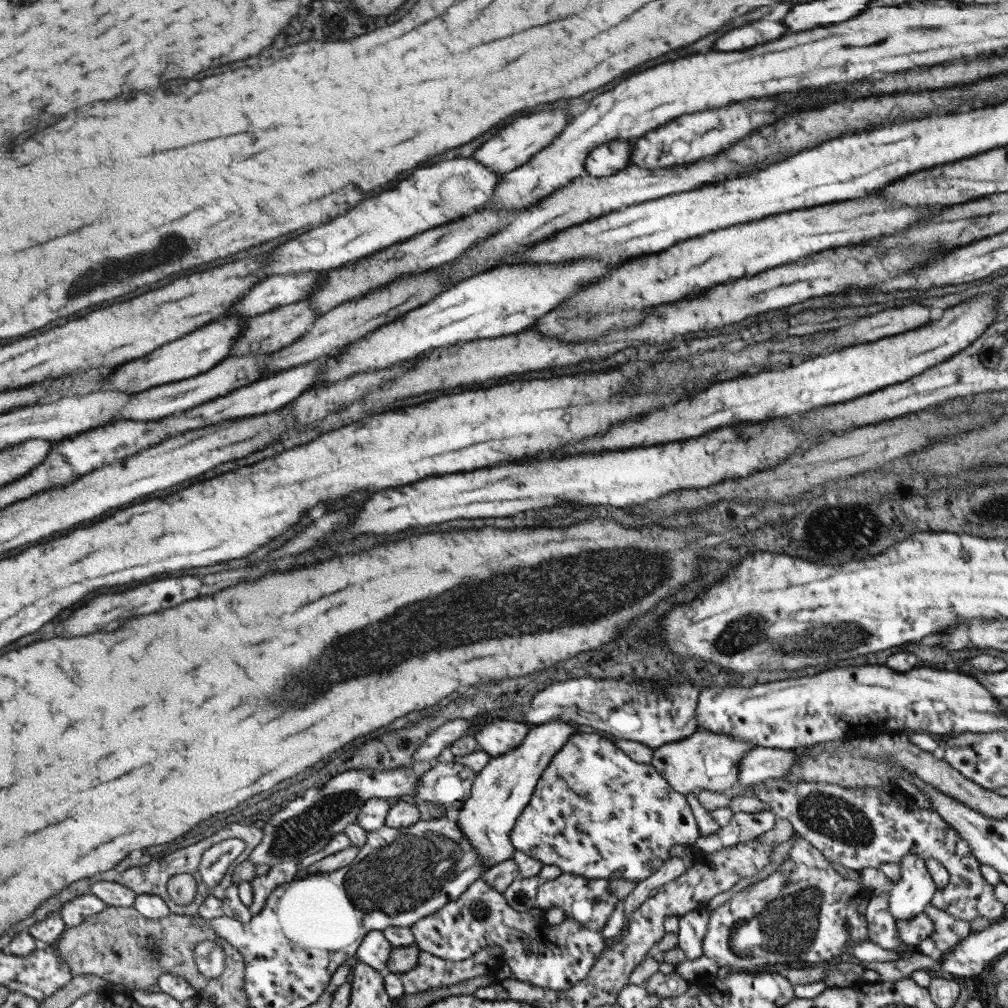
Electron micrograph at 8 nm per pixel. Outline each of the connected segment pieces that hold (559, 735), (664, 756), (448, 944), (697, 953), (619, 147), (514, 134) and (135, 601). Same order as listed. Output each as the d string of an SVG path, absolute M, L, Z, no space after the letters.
M549 720L531 726L521 744L501 756L491 757L483 769L475 775L470 786L470 795L453 813L458 828L466 841L474 848L478 858L491 866L511 859L514 851L509 833L522 813L523 807L531 798L537 780L550 758L563 746L569 736L575 734L574 722L568 720Z
M696 730L688 737L671 741L652 751L650 764L679 794L686 795L702 790L723 792L736 786L736 770L739 759L752 749L751 743L744 743L732 736Z
M480 878L475 879L467 888L450 903L445 903L433 915L424 916L410 926L414 944L419 950L428 952L443 960L460 961L472 955L479 947L497 945L502 954L503 961L513 978L535 987L550 988L552 992L563 992L573 984L579 984L591 972L591 966L601 956L604 936L594 929L585 928L576 920L565 918L559 925L546 925L543 913L540 916L530 916L530 912L517 911L490 885L485 884Z
M689 911L678 917L678 930L676 946L679 947L685 958L695 960L702 955L701 941L707 926L707 912L699 914Z
M611 140L595 147L587 154L582 164L584 173L589 176L602 177L621 170L629 165L631 147L634 147L632 140Z
M551 110L551 112L539 112L533 116L523 116L499 130L491 140L487 140L483 146L479 146L473 152L473 160L480 162L485 168L493 172L505 174L523 163L526 163L535 153L538 153L543 147L552 143L557 135L562 132L565 126L565 112L561 110Z
M185 576L185 578L167 578L167 580L149 582L149 586L147 584L137 586L137 588L133 588L133 592L123 590L123 592L97 594L91 600L87 600L83 604L83 608L75 610L73 616L63 620L63 632L59 636L75 638L75 636L85 636L85 634L93 634L93 632L113 632L115 628L123 626L133 616L141 616L141 614L147 614L147 612L151 614L151 612L171 608L171 606L177 606L177 604L185 602L185 600L195 598L199 588L201 588L201 580L197 580L193 576Z

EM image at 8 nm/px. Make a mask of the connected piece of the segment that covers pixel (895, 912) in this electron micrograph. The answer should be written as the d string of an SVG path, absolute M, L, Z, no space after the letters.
M913 853L902 856L898 862L900 875L897 882L887 884L887 882L875 882L875 872L859 872L860 883L864 888L871 890L871 896L877 896L882 892L888 894L887 904L891 916L897 920L912 919L917 913L923 913L924 906L937 898L937 888L927 872L923 859Z

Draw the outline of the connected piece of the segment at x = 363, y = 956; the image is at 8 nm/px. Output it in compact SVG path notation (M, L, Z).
M371 930L365 934L356 948L355 958L367 967L385 974L385 966L391 948L393 947L387 942L381 931Z

